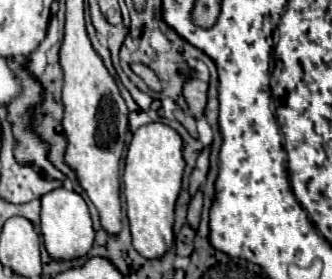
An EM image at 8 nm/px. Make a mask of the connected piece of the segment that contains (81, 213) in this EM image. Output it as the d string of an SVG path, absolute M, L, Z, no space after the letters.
M55 189L41 199L41 235L45 249L55 261L69 261L87 255L93 245L93 227L87 203L75 191Z

